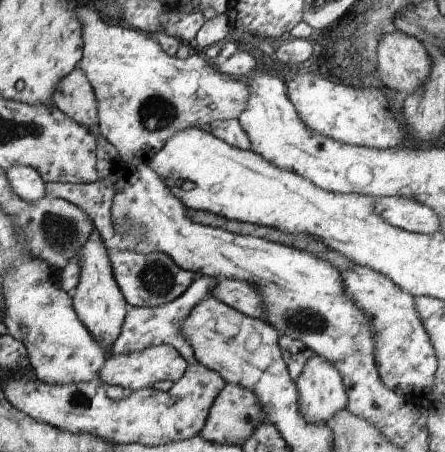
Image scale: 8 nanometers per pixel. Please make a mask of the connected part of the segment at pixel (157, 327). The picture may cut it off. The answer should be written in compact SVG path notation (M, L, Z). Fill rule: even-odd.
M198 276L196 280L178 298L169 303L155 307L133 307L128 310L123 320L120 336L111 346L109 354L126 355L133 351L141 351L146 347L169 344L174 346L189 365L197 362L194 349L186 343L180 334L181 322L188 316L189 310L196 306L198 301L208 298L214 285L222 280L209 276Z

